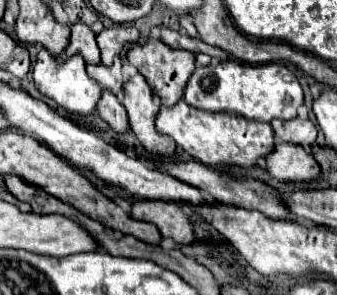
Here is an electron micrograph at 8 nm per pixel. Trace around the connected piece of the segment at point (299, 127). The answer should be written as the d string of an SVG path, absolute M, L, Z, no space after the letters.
M299 118L289 122L273 120L271 126L275 130L275 138L281 142L295 142L309 148L317 138L317 128L313 126L311 120L299 120Z

